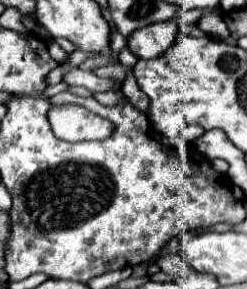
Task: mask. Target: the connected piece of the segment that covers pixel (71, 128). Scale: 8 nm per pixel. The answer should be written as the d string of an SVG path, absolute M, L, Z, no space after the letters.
M74 104L50 107L48 120L54 135L64 141L108 139L114 133L114 123L108 123L108 119L102 119L86 108Z

